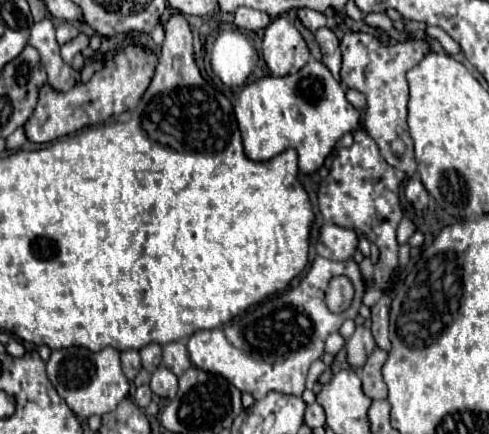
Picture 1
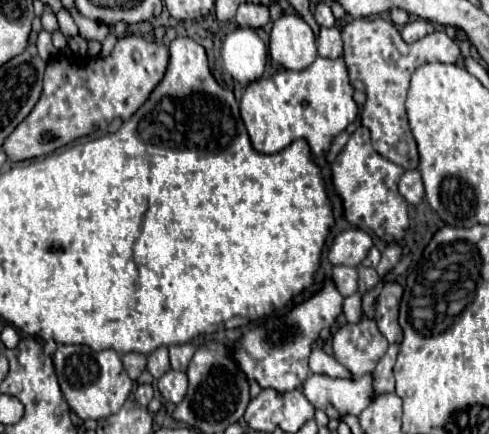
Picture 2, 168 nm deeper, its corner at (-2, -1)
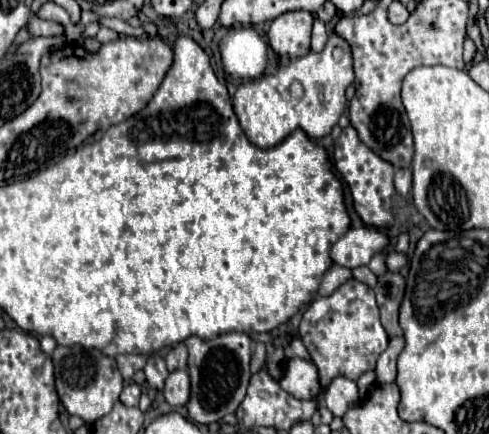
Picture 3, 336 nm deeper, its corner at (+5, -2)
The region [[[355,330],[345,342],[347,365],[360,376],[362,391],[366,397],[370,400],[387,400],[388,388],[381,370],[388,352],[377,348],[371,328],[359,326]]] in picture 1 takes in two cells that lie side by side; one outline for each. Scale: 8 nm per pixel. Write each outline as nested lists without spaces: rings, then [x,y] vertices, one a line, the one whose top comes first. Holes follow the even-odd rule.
[[[359,326],[355,330],[353,335],[346,340],[345,349],[348,367],[357,371],[364,366],[369,355],[372,354],[372,350],[377,348],[377,345],[374,342],[371,328]]]
[[[375,348],[364,366],[356,371],[361,379],[362,391],[370,400],[387,400],[388,388],[381,372],[387,357],[388,352]]]

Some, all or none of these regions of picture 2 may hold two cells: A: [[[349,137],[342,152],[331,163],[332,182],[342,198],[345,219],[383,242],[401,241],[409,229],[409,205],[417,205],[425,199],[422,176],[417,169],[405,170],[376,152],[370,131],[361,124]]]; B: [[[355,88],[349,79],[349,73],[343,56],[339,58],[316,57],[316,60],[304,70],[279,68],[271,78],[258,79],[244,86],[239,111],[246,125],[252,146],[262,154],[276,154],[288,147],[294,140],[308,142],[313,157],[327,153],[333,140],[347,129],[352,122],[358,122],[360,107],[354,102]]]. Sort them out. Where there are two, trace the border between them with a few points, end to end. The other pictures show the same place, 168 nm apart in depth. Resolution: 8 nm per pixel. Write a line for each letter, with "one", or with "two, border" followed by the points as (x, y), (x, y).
A: two, border (405, 170), (397, 181), (397, 190), (409, 204)
B: one

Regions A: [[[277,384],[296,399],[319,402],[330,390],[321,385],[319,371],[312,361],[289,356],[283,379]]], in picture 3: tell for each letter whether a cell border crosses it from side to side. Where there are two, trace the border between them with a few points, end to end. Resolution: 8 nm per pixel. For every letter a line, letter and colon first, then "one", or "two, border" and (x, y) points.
A: one

